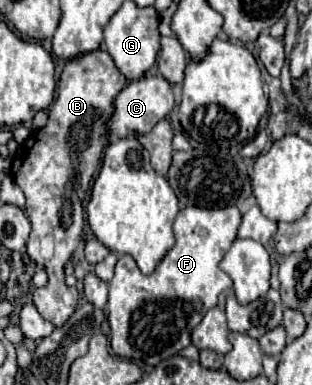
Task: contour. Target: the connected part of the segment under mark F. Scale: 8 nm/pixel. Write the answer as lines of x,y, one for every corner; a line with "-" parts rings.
231,205
223,209
185,207
179,211
173,231
175,245
165,253
151,275
143,275
131,255
121,255
111,283
111,349
119,357
157,365
177,355
191,343
193,327
217,305
217,297
233,287
231,277
219,267
237,239
243,215

